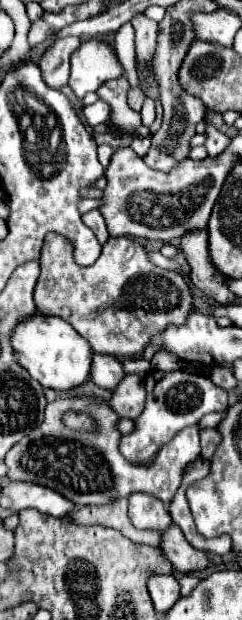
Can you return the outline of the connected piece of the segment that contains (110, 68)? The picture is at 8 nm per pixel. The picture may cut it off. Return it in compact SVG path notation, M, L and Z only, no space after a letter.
M100 39L82 41L82 45L70 55L70 81L68 87L78 99L96 91L104 81L124 75L114 51Z

